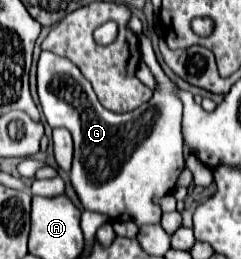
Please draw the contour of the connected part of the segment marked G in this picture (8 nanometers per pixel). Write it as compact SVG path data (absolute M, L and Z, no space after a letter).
M139 36L139 50L145 64L157 78L159 90L149 102L133 112L115 114L105 110L95 98L91 84L87 84L81 76L79 68L53 52L41 52L39 56L37 96L47 124L51 128L63 126L73 136L75 156L71 186L83 208L105 214L111 220L131 220L137 226L143 226L157 224L161 220L163 212L159 200L175 188L185 164L181 136L183 104L173 92L175 84L163 74L147 36Z

